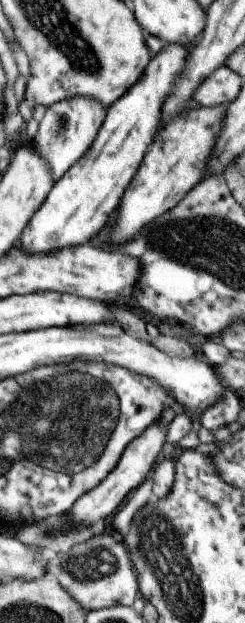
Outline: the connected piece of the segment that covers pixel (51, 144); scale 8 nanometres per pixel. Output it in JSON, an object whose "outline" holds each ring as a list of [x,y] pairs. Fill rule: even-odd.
{"outline":[[[70,96],[46,107],[31,140],[34,149],[48,162],[54,182],[91,146],[105,115],[106,108],[98,100],[84,96]]]}

